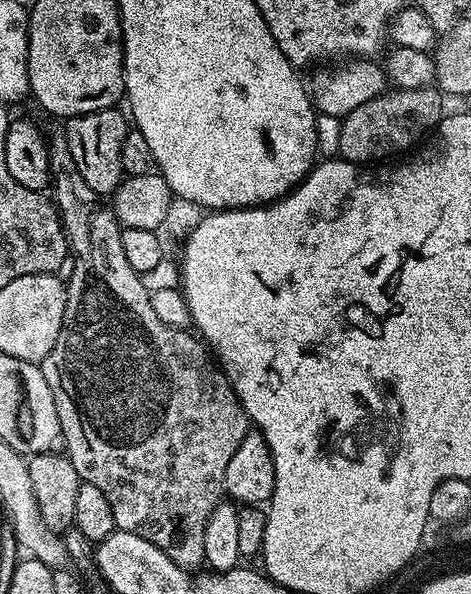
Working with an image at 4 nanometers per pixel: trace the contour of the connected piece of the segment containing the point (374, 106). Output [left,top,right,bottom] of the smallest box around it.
[338,86,445,165]

